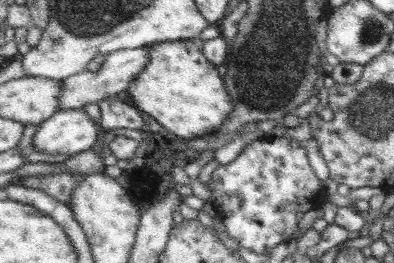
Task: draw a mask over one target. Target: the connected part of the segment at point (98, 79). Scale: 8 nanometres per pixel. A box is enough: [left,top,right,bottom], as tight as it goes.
[59,47,149,110]

